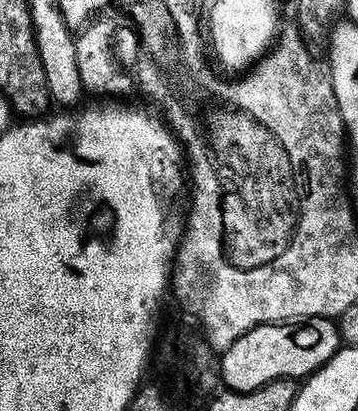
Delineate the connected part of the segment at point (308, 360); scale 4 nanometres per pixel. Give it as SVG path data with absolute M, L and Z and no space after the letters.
M303 319L285 323L265 323L244 333L220 355L220 379L229 390L254 391L273 379L297 380L298 375L309 377L318 371L336 354L340 346L338 325L334 319Z

